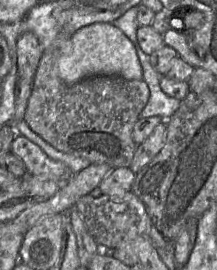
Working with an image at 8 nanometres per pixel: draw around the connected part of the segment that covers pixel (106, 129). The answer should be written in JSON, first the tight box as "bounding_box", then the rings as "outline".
{"bounding_box":[24,37,150,169],"outline":[[[61,37],[42,51],[33,80],[24,119],[30,129],[58,151],[89,161],[90,164],[105,164],[112,169],[130,168],[137,144],[133,140],[133,127],[141,117],[150,91],[144,80],[126,80],[119,76],[95,76],[76,84],[65,84],[57,72],[57,60],[62,53],[62,44],[69,38]]]}

